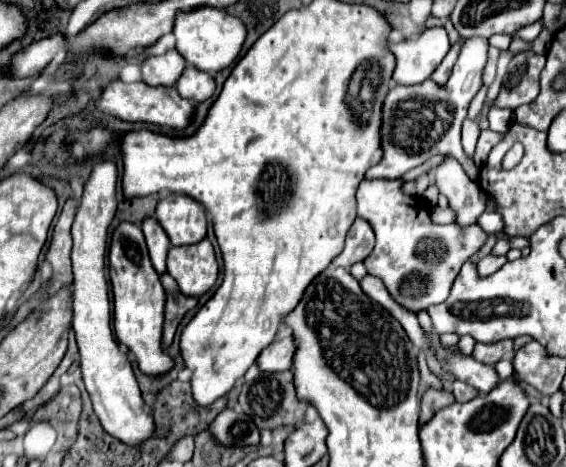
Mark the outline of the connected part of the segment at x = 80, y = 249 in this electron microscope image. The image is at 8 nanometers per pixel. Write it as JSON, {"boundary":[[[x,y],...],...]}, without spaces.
{"boundary":[[[99,160],[89,180],[85,182],[79,210],[75,214],[71,234],[73,234],[73,332],[77,338],[81,354],[81,376],[83,384],[91,396],[93,410],[107,434],[121,440],[127,446],[141,446],[151,438],[155,422],[151,414],[143,408],[141,390],[133,376],[133,368],[127,354],[119,350],[111,330],[111,310],[109,310],[109,286],[105,278],[105,250],[107,250],[107,230],[117,210],[117,164],[113,160]]]}

